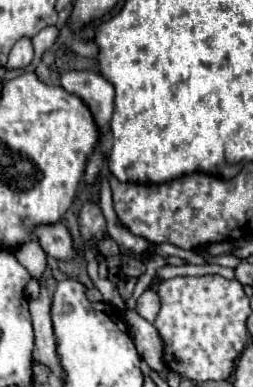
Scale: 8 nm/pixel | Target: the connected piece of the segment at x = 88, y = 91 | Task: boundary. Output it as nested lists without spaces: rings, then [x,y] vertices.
[[[68,71],[60,75],[60,83],[68,93],[86,101],[104,137],[114,111],[114,85],[98,71]]]

